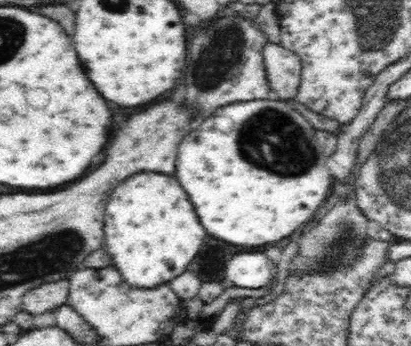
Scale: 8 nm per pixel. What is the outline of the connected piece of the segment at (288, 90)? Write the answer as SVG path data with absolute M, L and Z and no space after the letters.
M271 42L264 45L262 55L270 90L276 93L280 100L294 100L300 85L300 56L281 44Z

